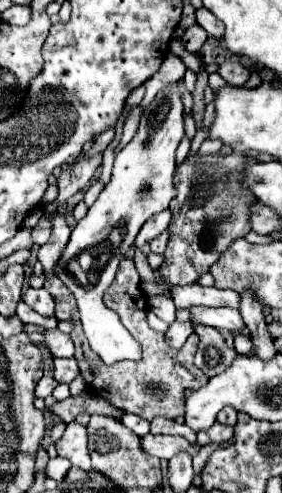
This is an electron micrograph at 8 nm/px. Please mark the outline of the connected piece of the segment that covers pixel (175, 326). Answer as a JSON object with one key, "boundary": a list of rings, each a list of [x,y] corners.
{"boundary":[[[173,321],[171,323],[171,327],[167,329],[167,333],[165,333],[165,339],[167,339],[167,343],[171,345],[171,347],[181,347],[187,339],[189,339],[189,335],[193,335],[195,333],[195,329],[193,329],[193,323],[191,321]]]}

